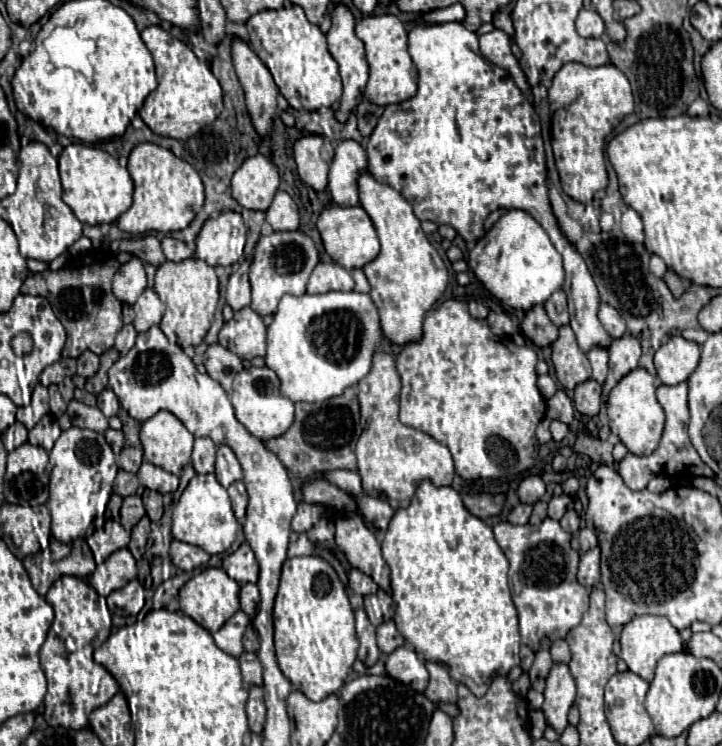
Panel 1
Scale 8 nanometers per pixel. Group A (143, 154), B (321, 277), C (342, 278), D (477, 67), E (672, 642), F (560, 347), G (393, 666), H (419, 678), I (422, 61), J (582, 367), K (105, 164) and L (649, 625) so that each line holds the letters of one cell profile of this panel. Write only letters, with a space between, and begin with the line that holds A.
A
B C
D I
E L
F J
G H
K

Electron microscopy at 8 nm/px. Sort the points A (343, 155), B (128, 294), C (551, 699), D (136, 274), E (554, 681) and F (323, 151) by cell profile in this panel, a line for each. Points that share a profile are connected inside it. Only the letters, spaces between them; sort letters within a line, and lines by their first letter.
A
B D
C E
F

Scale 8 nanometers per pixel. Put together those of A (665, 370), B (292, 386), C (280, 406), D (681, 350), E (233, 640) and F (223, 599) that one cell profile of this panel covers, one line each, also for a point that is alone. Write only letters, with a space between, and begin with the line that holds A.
A D
B
C
E
F

